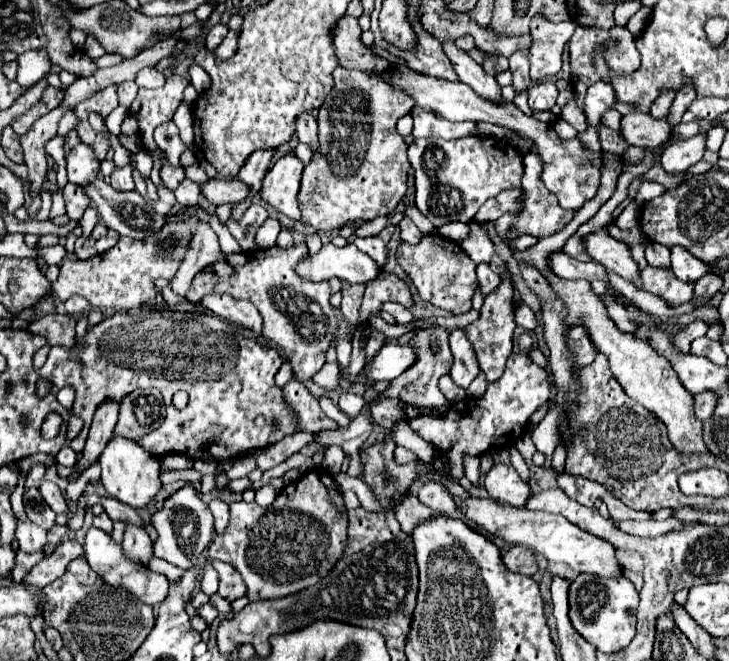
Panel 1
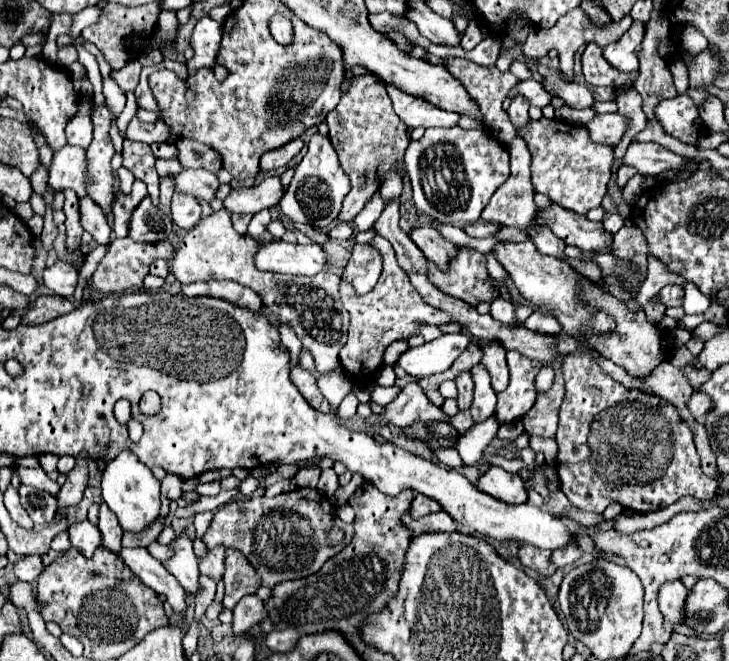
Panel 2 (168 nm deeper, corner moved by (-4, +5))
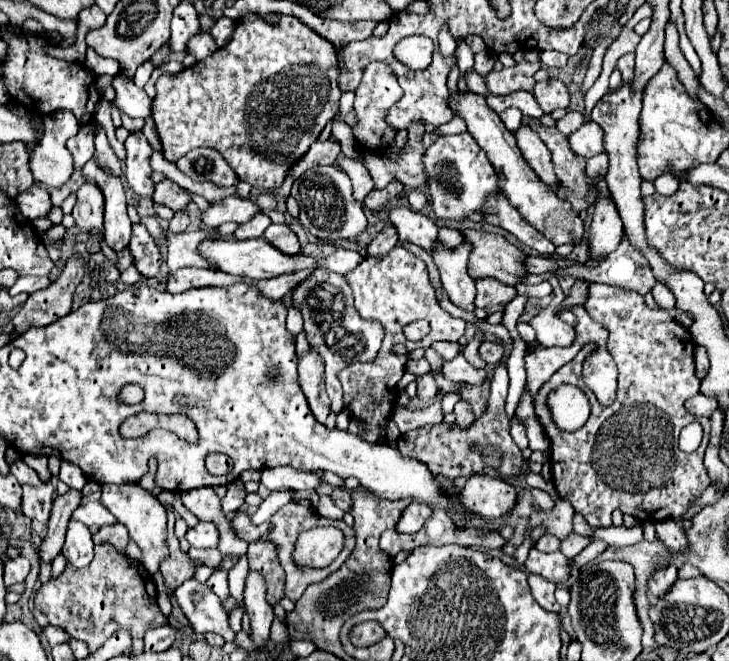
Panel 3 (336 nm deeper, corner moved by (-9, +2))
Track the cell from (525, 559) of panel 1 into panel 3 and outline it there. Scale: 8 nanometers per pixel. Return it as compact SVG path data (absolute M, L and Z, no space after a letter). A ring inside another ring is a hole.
M533 547L525 561L525 569L527 573L541 575L551 583L561 583L563 579L569 579L569 563L561 551L541 553Z

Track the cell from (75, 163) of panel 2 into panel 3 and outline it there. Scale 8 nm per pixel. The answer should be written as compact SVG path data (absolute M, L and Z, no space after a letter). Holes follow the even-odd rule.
M57 111L43 117L43 123L45 137L29 149L29 171L37 183L53 189L65 185L73 173L71 153L65 143L81 129L81 125L69 111Z

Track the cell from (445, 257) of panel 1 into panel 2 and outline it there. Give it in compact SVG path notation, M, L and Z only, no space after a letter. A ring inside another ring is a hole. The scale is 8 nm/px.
M460 248L446 272L428 260L428 280L444 294L460 298L470 306L490 302L498 294L496 288L492 290L492 282L488 282L486 256L470 248Z

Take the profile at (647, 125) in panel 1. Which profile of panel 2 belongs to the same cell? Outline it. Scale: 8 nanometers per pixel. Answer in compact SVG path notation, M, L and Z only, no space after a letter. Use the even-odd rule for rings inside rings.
M600 114L594 120L590 120L586 124L590 138L594 142L602 142L602 144L612 144L616 146L622 136L626 134L628 128L628 118L624 118L622 114Z

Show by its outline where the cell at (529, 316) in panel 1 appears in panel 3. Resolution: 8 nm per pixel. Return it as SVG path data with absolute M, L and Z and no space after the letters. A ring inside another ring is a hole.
M551 277L549 283L552 285L552 289L559 289L559 291L552 291L553 303L547 309L543 309L539 315L535 315L529 323L535 329L537 341L543 347L569 347L575 341L575 329L569 327L567 323L563 323L555 315L555 307L561 303L561 299L565 299L566 295L556 277Z

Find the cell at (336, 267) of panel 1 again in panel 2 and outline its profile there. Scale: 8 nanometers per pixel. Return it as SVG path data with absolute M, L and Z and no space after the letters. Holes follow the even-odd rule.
M284 240L264 244L254 260L258 270L300 276L318 274L328 264L326 250L320 244L290 244Z

